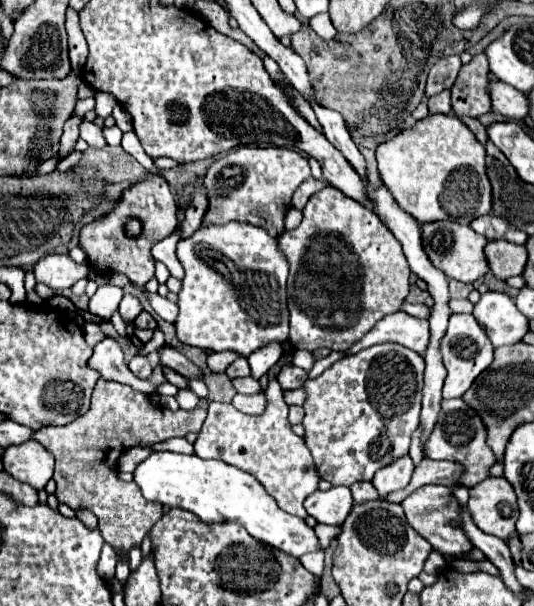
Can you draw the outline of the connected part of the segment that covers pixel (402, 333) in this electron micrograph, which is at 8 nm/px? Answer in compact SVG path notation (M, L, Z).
M396 311L392 315L386 315L380 319L362 341L358 341L346 355L352 355L360 349L366 349L374 343L400 343L416 353L424 353L428 347L430 331L428 331L428 319L416 319L404 311Z

